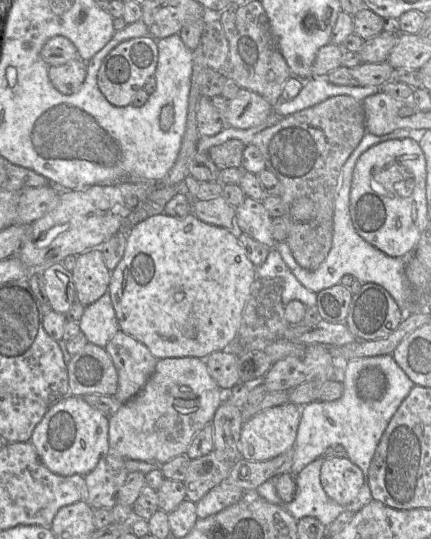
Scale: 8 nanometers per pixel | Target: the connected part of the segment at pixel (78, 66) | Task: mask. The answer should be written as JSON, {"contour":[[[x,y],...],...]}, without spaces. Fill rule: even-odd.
{"contour":[[[76,58],[58,66],[50,66],[48,76],[52,85],[62,94],[71,95],[83,84],[87,73],[86,62]]]}

